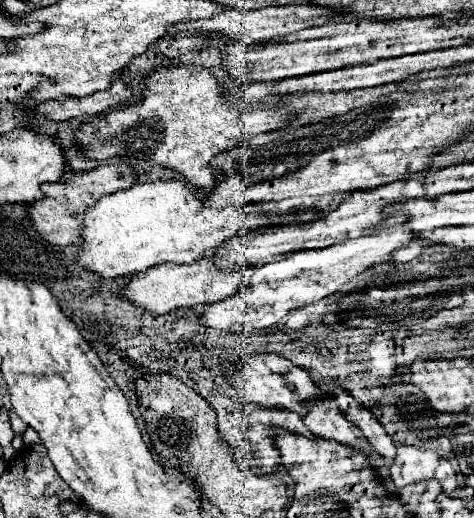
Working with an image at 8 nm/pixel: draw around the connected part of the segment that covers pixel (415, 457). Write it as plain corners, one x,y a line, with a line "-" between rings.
398,444
394,464
390,466
390,480
396,488
402,488
418,480
428,480
434,476
438,460
438,452
428,450
424,446

